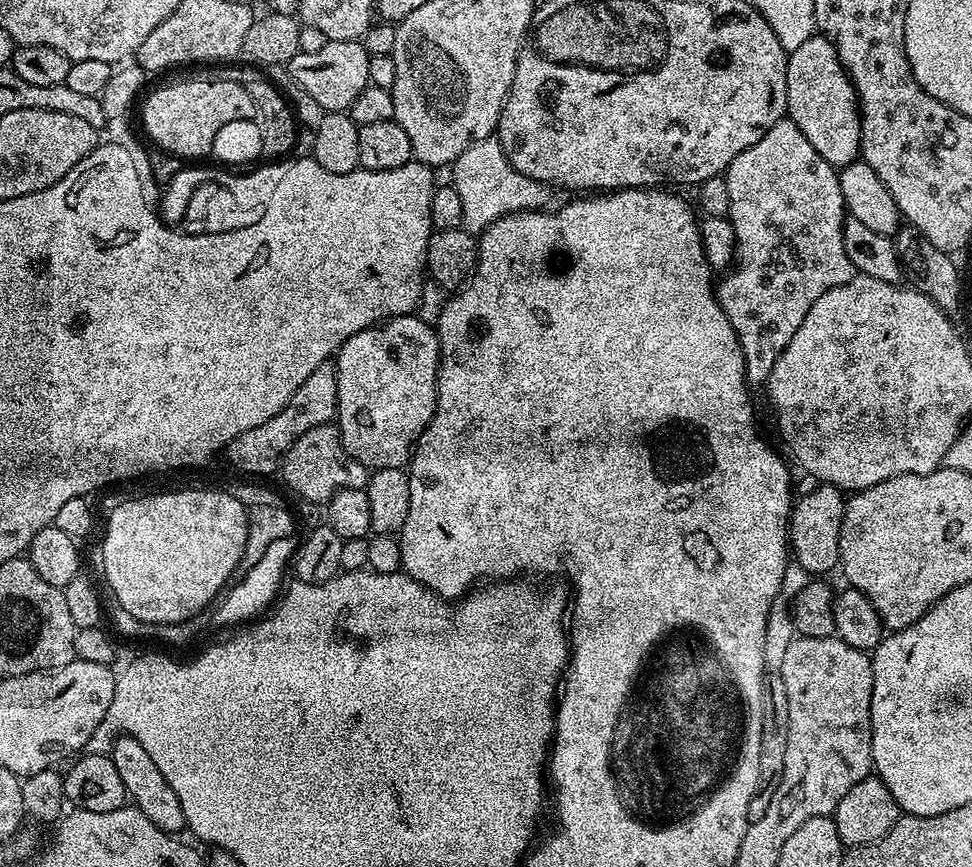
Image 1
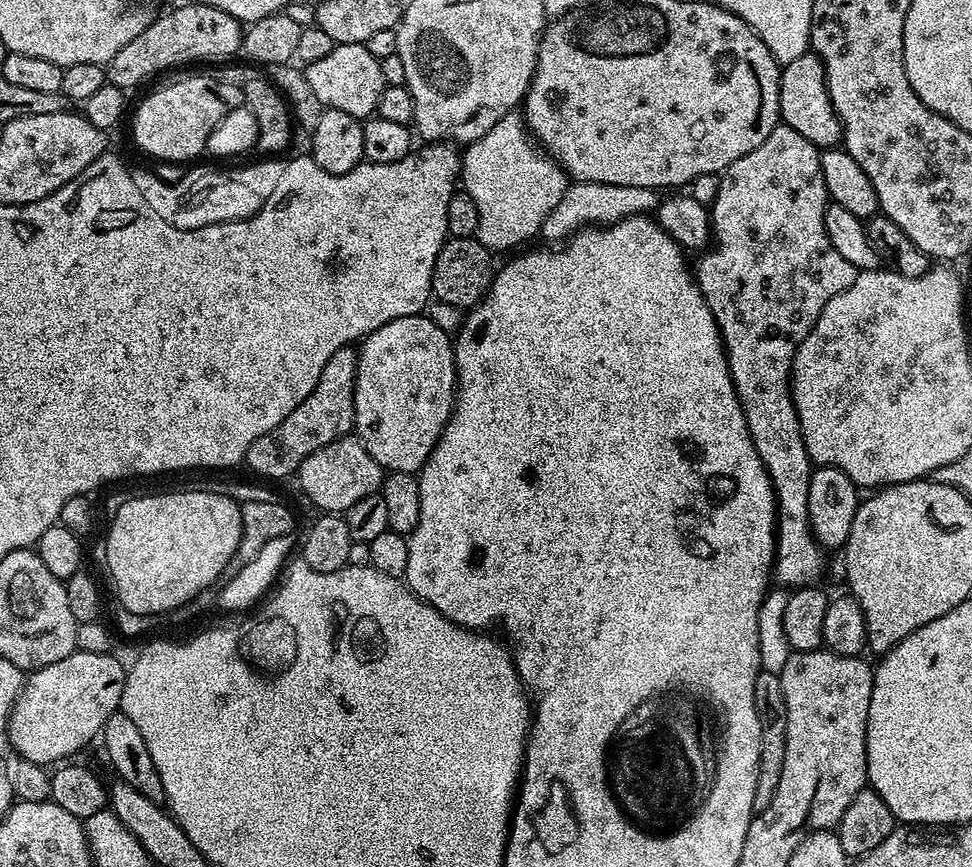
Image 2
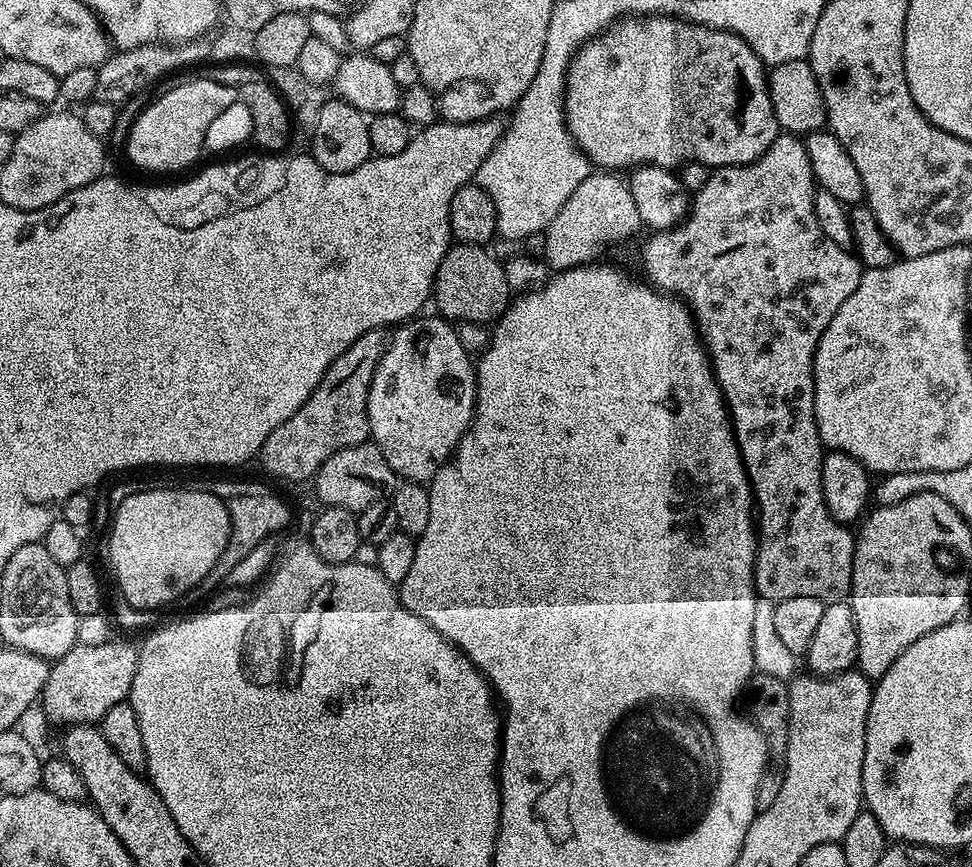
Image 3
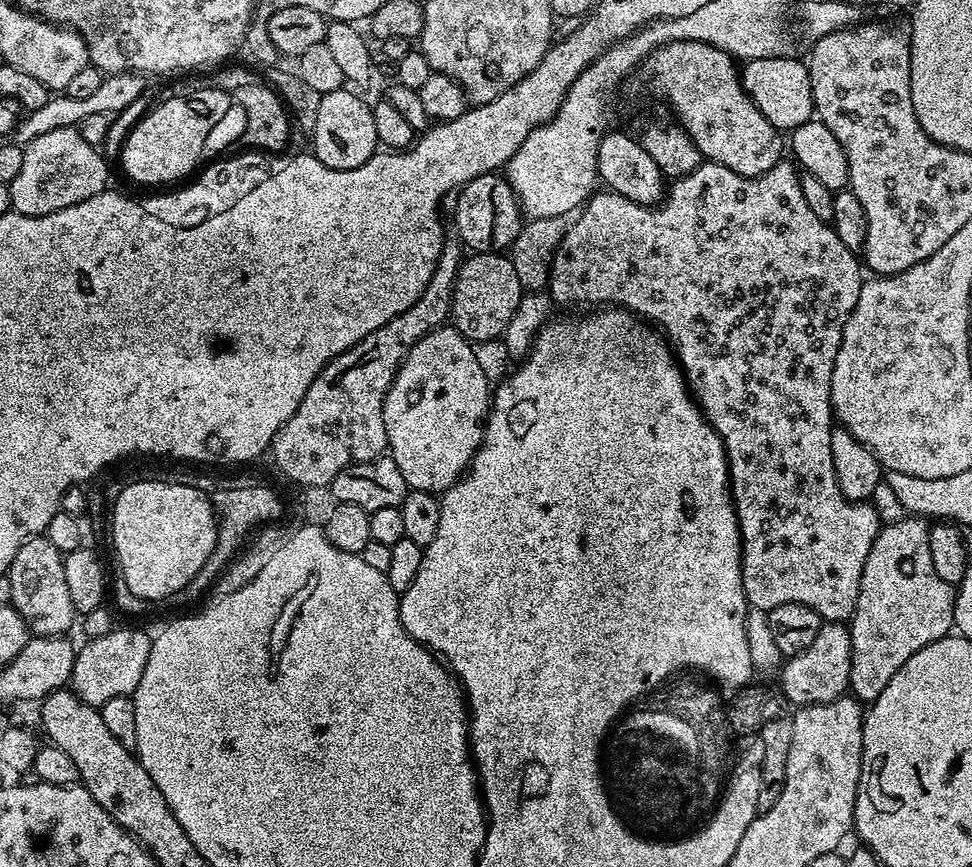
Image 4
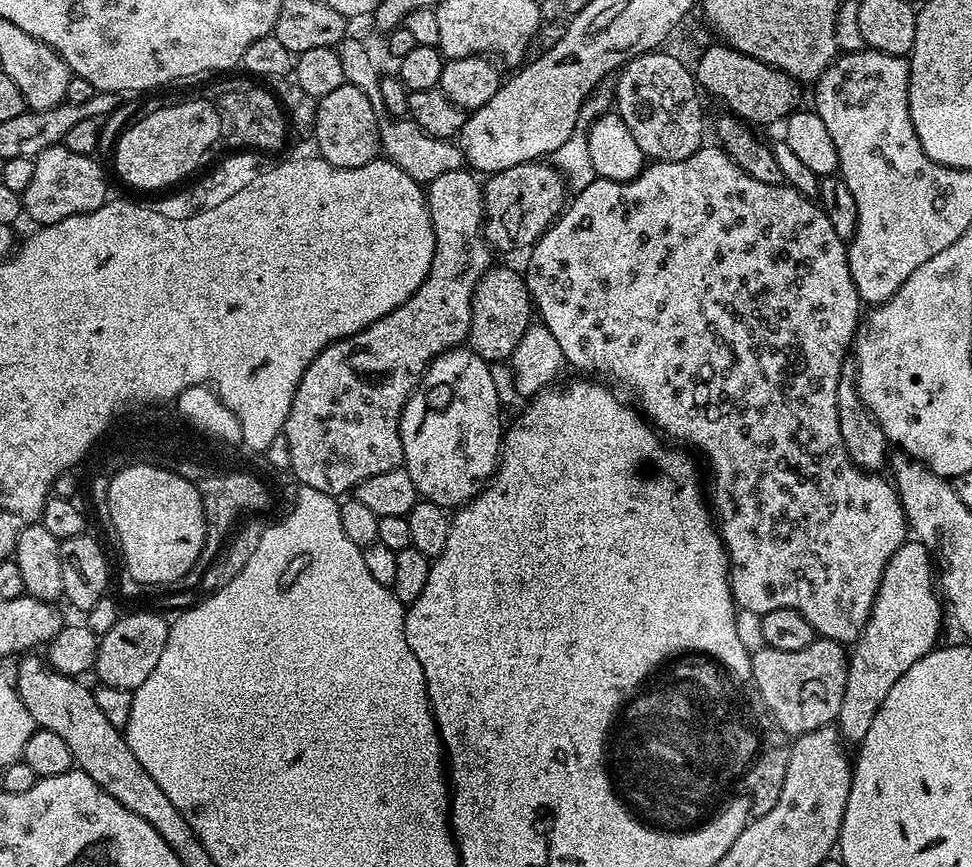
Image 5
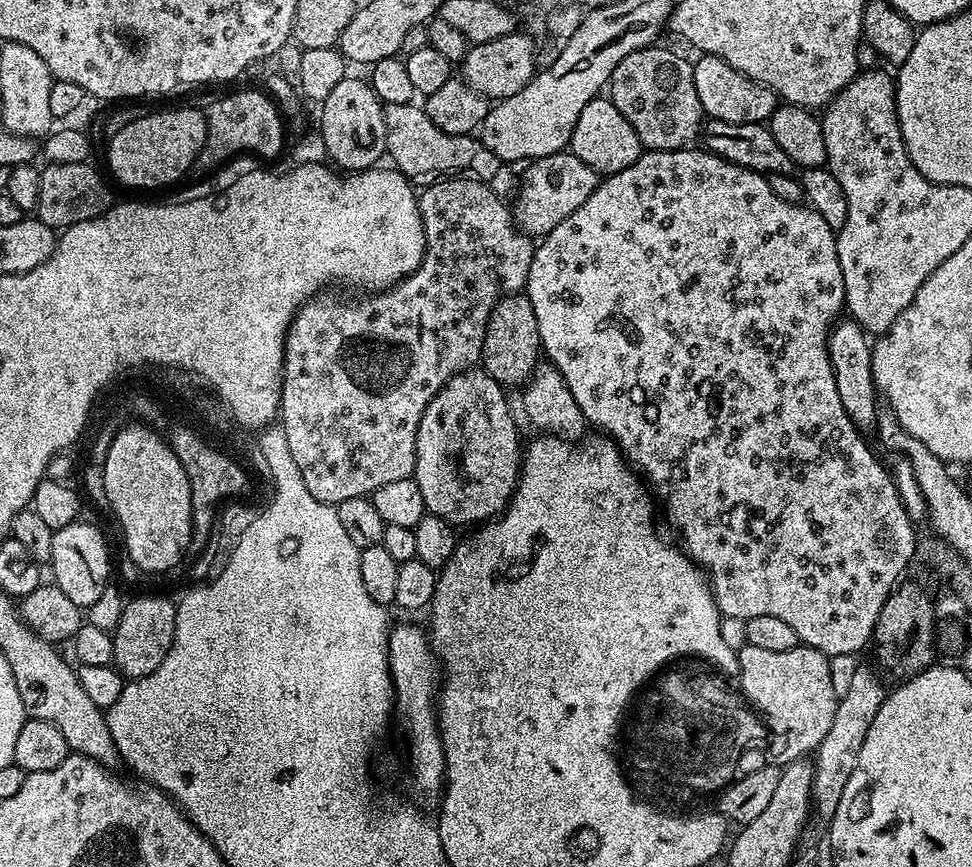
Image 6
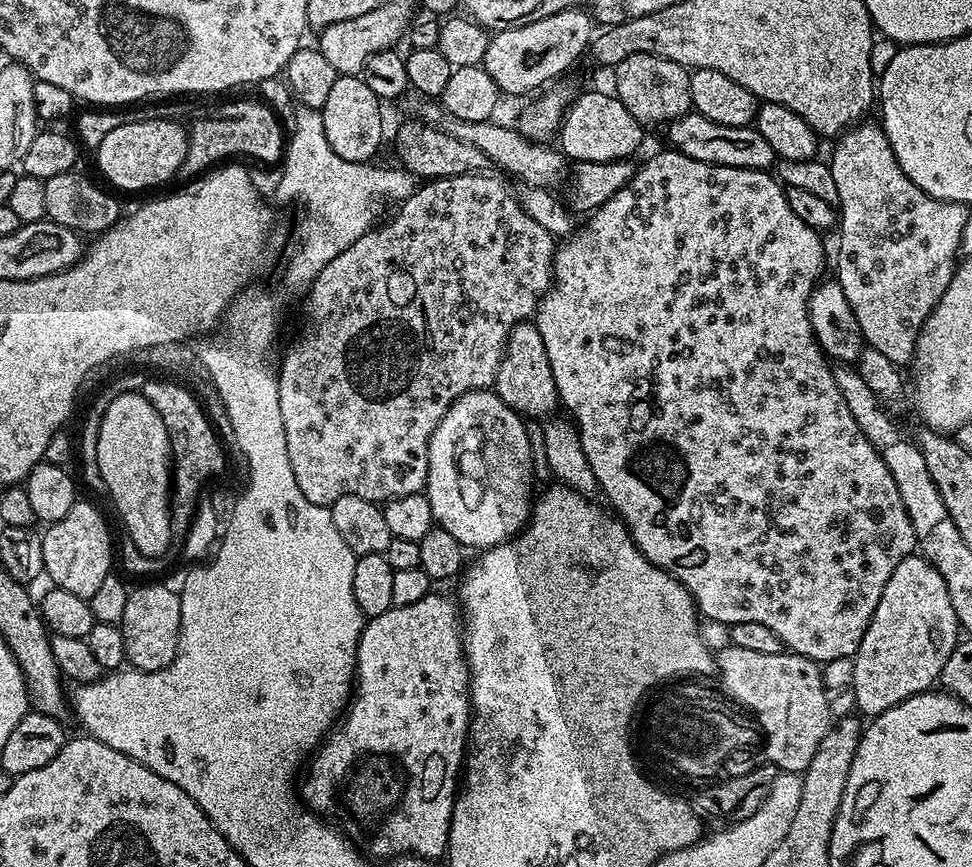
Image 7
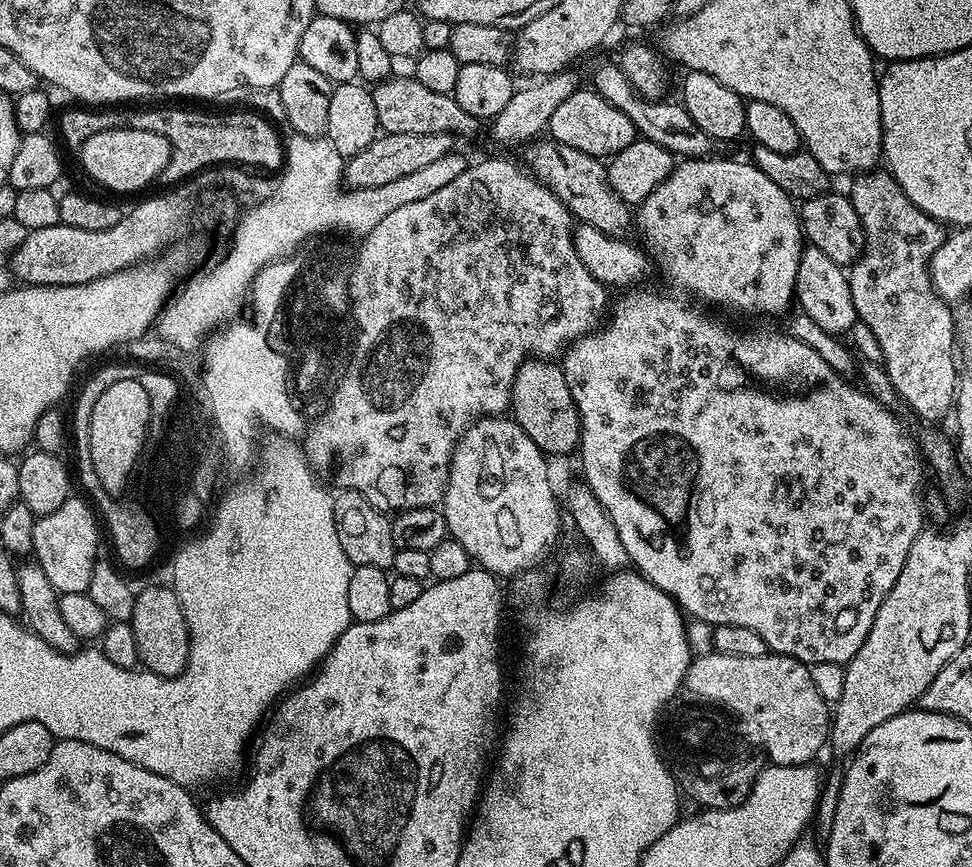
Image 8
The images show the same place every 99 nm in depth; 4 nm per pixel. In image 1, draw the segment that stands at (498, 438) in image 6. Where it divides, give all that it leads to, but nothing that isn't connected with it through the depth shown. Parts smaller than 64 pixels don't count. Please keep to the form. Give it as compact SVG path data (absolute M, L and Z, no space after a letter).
M415 314L391 317L373 327L354 334L341 347L334 357L336 377L338 378L338 406L336 407L335 425L340 429L342 446L350 458L362 462L369 470L378 468L404 468L410 459L410 453L417 438L426 430L430 418L436 412L436 379L440 369L440 340L436 337L436 329L431 324L422 322Z

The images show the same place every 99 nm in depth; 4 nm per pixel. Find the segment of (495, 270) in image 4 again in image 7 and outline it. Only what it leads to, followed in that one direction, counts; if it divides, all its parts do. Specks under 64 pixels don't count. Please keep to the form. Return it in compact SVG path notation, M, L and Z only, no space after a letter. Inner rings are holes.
M535 323L516 324L508 335L504 357L498 366L494 385L496 395L524 418L548 418L558 408L554 370L550 370L550 358L546 358L546 346L542 346L542 334ZM552 412L552 413L551 413ZM544 416L544 417L540 417Z

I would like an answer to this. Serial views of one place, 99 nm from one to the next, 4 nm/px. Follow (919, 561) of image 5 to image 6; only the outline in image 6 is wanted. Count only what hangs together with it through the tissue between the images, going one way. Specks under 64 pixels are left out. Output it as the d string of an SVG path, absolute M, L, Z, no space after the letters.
M856 668L848 680L848 689L836 701L834 722L830 722L830 730L826 730L826 738L817 746L814 753L812 769L812 799L814 812L824 822L831 822L834 810L838 810L838 802L842 802L842 790L846 790L846 782L850 782L850 774L858 766L858 754L862 750L862 742L866 742L866 730L870 730L870 722L878 715L886 695L886 687L868 668Z

